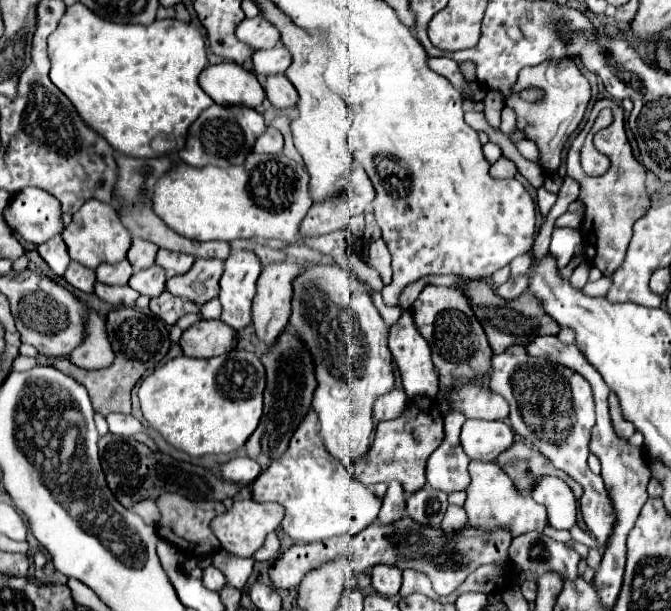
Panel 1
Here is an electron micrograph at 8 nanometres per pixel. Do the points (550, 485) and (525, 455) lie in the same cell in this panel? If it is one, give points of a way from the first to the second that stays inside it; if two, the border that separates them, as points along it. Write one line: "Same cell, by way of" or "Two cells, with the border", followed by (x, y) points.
Two cells, with the border (529, 494), (531, 488), (533, 488), (535, 482), (540, 477), (553, 475), (563, 479), (569, 485), (578, 501)

